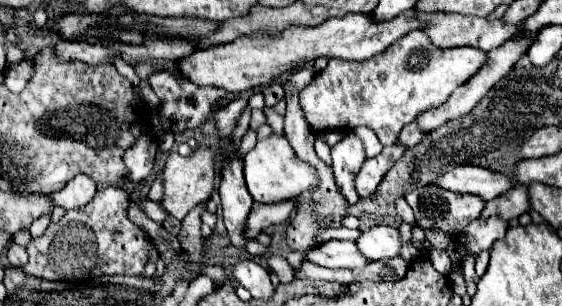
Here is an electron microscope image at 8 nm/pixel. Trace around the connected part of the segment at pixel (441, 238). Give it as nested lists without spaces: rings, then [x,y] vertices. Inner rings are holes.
[[[424,230],[426,240],[432,244],[432,248],[436,250],[446,250],[450,244],[450,236],[446,232],[438,232],[438,230]]]

